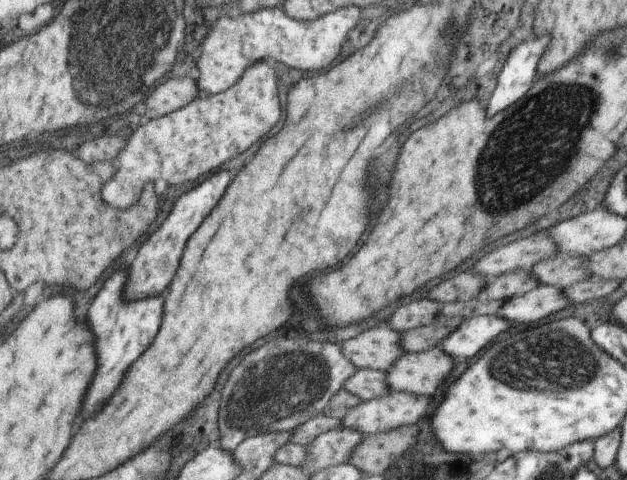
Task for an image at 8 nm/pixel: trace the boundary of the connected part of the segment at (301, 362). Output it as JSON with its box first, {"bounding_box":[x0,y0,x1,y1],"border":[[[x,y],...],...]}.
{"bounding_box":[221,337,357,453],"border":[[[281,337],[251,351],[231,371],[225,399],[221,399],[221,447],[232,453],[248,437],[293,430],[323,413],[329,400],[357,369],[335,343]]]}

